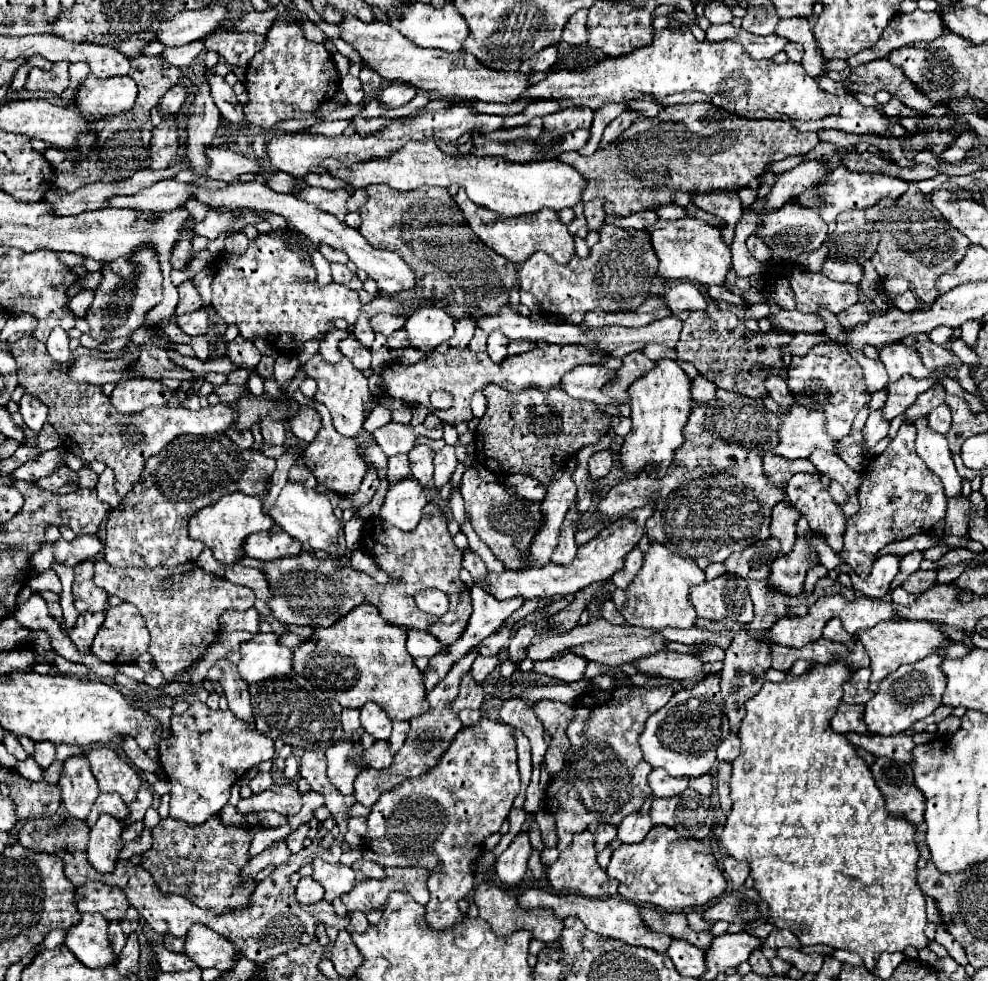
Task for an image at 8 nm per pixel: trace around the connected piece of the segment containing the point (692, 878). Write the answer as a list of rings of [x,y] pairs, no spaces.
[[[656,825],[650,833],[662,837],[648,837],[638,845],[620,845],[606,867],[610,879],[618,879],[618,893],[628,901],[640,901],[662,907],[666,911],[680,911],[686,907],[702,907],[726,889],[726,879],[716,863],[716,857],[696,839],[682,839],[672,827]]]

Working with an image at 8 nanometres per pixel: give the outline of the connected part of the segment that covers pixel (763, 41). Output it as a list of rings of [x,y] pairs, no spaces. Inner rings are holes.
[[[712,25],[706,31],[706,41],[736,41],[744,47],[744,51],[752,59],[772,59],[776,53],[780,53],[786,45],[788,39],[772,33],[772,35],[754,35],[742,27],[734,25]]]

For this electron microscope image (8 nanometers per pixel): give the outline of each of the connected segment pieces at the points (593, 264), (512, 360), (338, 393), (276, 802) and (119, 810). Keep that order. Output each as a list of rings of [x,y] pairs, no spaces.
[[[602,225],[600,241],[592,247],[586,259],[574,255],[570,263],[554,263],[546,253],[534,253],[520,265],[520,289],[534,295],[542,315],[554,321],[580,325],[586,311],[602,309],[610,313],[632,311],[650,295],[652,279],[656,277],[658,257],[650,243],[650,233],[644,229],[620,229]]]
[[[548,345],[546,349],[534,349],[528,353],[520,355],[510,355],[502,363],[492,363],[488,353],[476,353],[470,351],[468,347],[458,351],[458,349],[448,349],[442,355],[432,353],[432,357],[426,357],[414,365],[400,365],[400,363],[390,363],[382,371],[382,381],[386,387],[386,397],[390,399],[400,399],[404,405],[424,405],[430,409],[430,393],[434,389],[444,389],[454,393],[454,405],[446,411],[438,411],[438,419],[444,423],[456,425],[462,421],[474,419],[472,409],[470,409],[470,397],[474,391],[486,387],[488,383],[500,385],[506,391],[522,391],[530,387],[538,387],[542,391],[558,387],[558,379],[566,371],[572,371],[578,365],[584,363],[598,363],[602,361],[604,355],[598,355],[598,351],[582,351],[582,347],[560,347],[560,345]]]
[[[316,353],[306,361],[306,375],[310,375],[318,383],[314,399],[328,407],[334,429],[344,437],[356,437],[366,419],[366,403],[372,397],[368,389],[368,381],[362,375],[362,371],[358,371],[350,363],[350,359],[340,359],[336,365],[332,365],[332,363],[326,363],[320,353]]]
[[[284,783],[284,785],[276,785],[272,789],[266,789],[258,795],[252,795],[248,799],[240,799],[238,803],[238,813],[246,815],[250,811],[276,811],[280,815],[292,815],[296,811],[300,811],[302,807],[302,799],[300,799],[300,791],[296,787],[296,783]]]
[[[100,793],[98,799],[96,799],[96,803],[94,803],[94,807],[92,807],[92,811],[90,811],[90,815],[84,819],[84,823],[88,827],[92,827],[102,813],[114,815],[116,819],[122,821],[128,815],[128,807],[124,805],[124,801],[120,799],[120,795],[116,795],[116,793]]]

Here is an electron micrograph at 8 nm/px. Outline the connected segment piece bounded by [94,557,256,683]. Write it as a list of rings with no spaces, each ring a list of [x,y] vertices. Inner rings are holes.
[[[104,557],[94,561],[94,583],[102,587],[108,595],[116,595],[122,601],[136,603],[146,619],[150,631],[150,647],[154,667],[164,675],[168,683],[174,675],[186,671],[194,661],[198,661],[204,651],[216,641],[220,633],[220,615],[226,609],[246,611],[254,607],[254,593],[248,587],[234,585],[226,577],[216,577],[206,573],[196,563],[184,563],[180,567],[154,567],[154,569],[116,569],[106,563]]]

